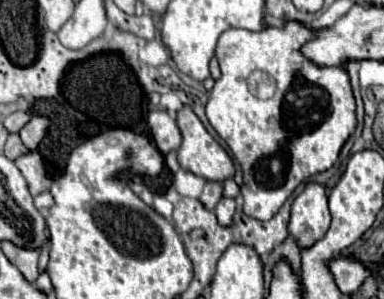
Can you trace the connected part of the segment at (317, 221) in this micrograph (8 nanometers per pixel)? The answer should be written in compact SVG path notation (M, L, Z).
M306 184L304 192L298 194L290 208L288 234L294 238L300 250L314 246L330 226L328 194L320 184Z

